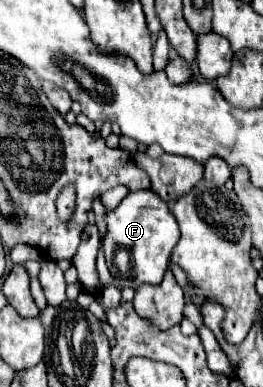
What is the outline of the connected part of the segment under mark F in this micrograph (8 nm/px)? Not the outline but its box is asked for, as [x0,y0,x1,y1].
[104,190,180,288]

